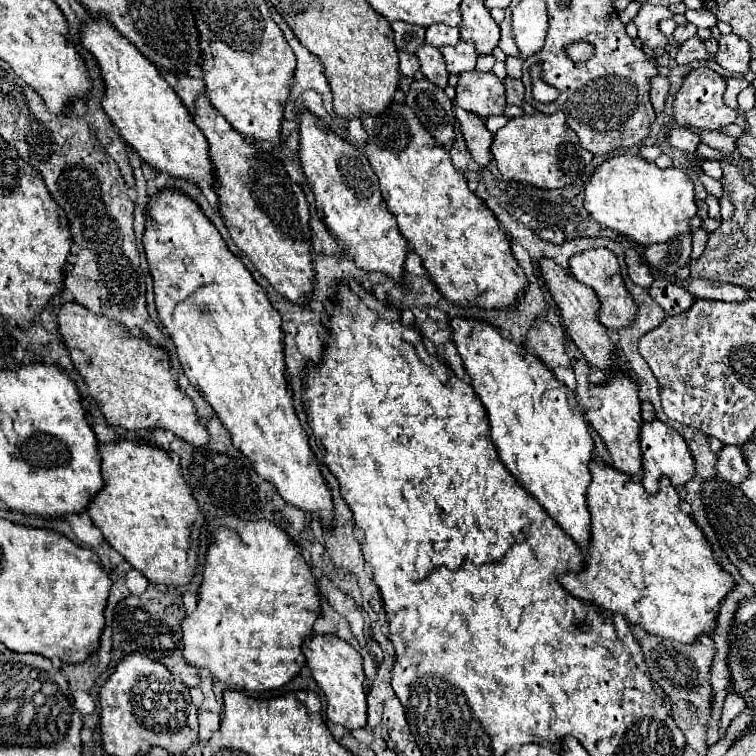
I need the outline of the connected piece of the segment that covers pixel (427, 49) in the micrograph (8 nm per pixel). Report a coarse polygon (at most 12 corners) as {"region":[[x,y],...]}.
{"region":[[425,44],[417,58],[423,76],[445,88],[449,74],[439,48]]}

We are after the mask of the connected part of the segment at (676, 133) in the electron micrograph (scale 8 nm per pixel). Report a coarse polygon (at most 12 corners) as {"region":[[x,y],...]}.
{"region":[[673,128],[669,144],[683,152],[695,152],[699,136],[687,128]]}

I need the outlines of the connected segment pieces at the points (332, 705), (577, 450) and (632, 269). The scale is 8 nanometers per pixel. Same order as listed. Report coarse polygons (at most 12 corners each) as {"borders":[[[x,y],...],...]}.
{"borders":[[[335,634],[303,642],[327,718],[367,724],[361,654]],[[497,328],[453,342],[505,468],[581,550],[595,444],[573,392]],[[637,248],[625,252],[629,276],[637,286],[653,284],[651,268]]]}

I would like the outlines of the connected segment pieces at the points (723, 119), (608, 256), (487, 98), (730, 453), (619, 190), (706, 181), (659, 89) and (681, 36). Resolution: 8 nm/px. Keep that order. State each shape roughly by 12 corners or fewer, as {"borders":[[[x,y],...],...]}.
{"borders":[[[693,68],[673,100],[677,124],[715,130],[735,122],[725,78]],[[593,248],[569,262],[571,274],[601,300],[611,332],[637,318],[617,256]],[[493,72],[459,76],[455,104],[487,120],[505,114]],[[739,446],[719,452],[717,472],[731,486],[749,476],[745,452]],[[613,156],[585,210],[647,248],[691,232],[693,182],[641,156]],[[700,167],[697,176],[708,194],[718,200],[722,197],[719,180],[707,176]],[[651,78],[651,104],[663,110],[669,80]],[[693,24],[677,26],[673,32],[675,42],[685,42],[697,34]]]}

